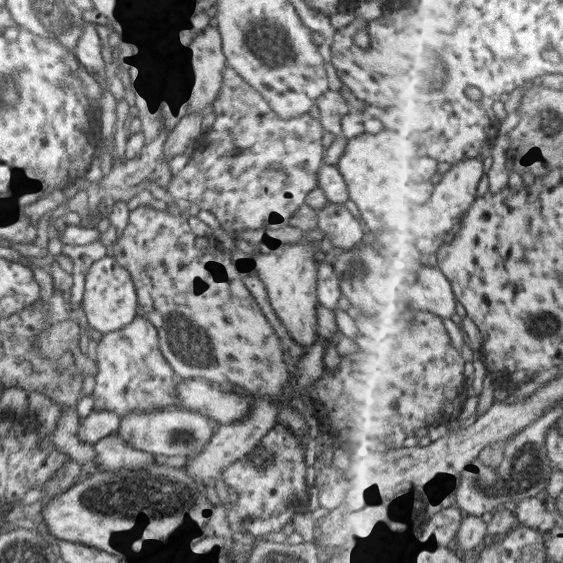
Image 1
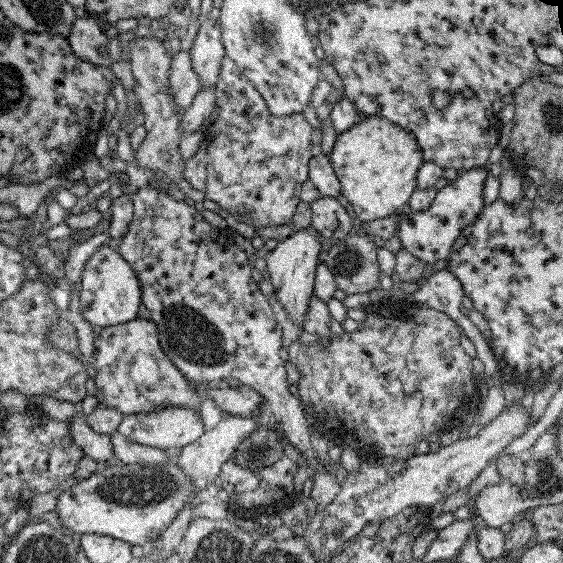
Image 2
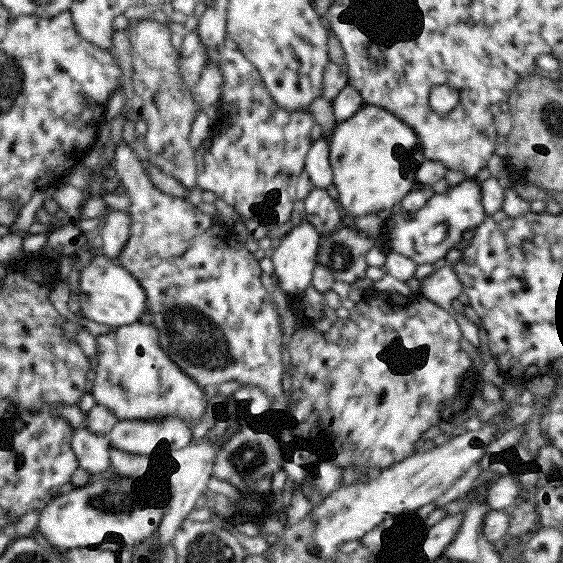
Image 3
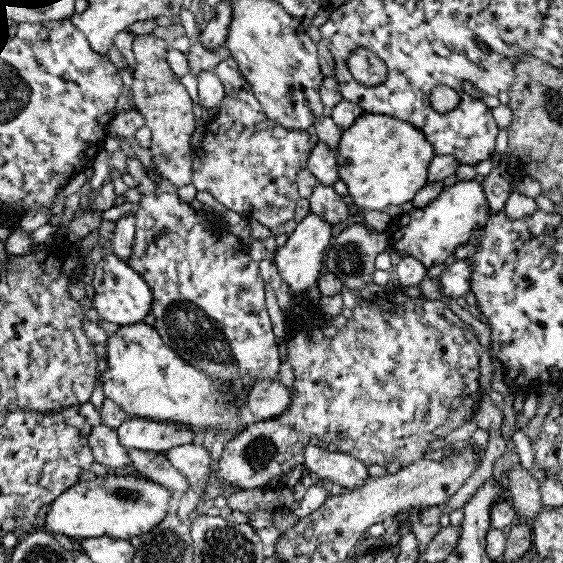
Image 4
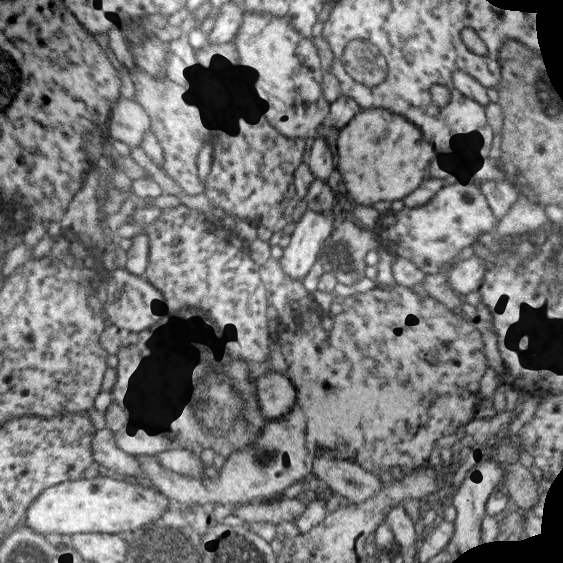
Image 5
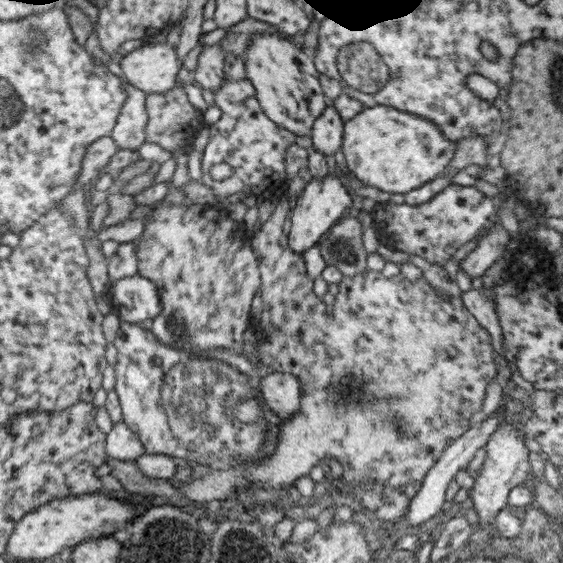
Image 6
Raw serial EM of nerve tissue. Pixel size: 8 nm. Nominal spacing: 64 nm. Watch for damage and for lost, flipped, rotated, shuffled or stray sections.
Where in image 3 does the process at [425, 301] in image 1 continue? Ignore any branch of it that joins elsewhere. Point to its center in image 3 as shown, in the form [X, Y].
[444, 285]

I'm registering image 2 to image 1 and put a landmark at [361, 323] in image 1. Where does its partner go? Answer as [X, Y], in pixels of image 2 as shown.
[353, 310]

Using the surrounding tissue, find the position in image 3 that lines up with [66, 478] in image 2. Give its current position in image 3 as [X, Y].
[53, 489]

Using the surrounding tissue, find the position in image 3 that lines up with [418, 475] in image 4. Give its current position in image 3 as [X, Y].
[404, 478]

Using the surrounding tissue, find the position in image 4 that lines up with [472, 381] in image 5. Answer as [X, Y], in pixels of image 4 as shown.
[472, 382]

